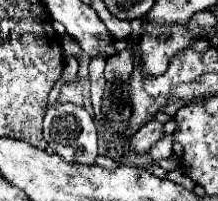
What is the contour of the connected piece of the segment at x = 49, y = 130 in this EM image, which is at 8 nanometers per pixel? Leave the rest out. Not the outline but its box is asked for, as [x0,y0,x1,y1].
[43,104,97,164]

